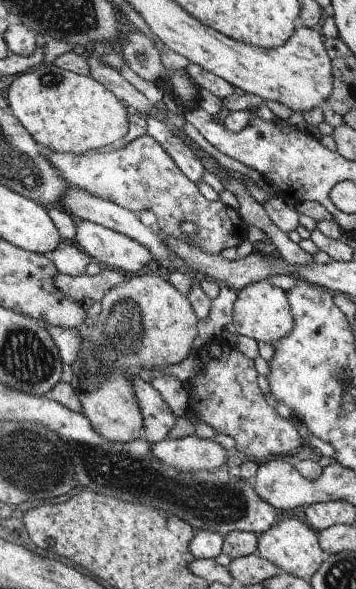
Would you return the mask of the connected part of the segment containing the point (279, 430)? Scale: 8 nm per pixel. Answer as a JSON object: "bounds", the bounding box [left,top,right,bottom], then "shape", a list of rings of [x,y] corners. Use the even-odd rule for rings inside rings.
{"bounds":[190,335,303,462],"shape":[[[222,335],[211,339],[200,352],[201,375],[190,382],[194,384],[194,409],[196,415],[220,434],[230,435],[235,442],[234,453],[256,462],[284,456],[303,450],[303,439],[290,419],[281,417],[268,396],[258,386],[259,373],[254,360],[246,358],[232,347]]]}

